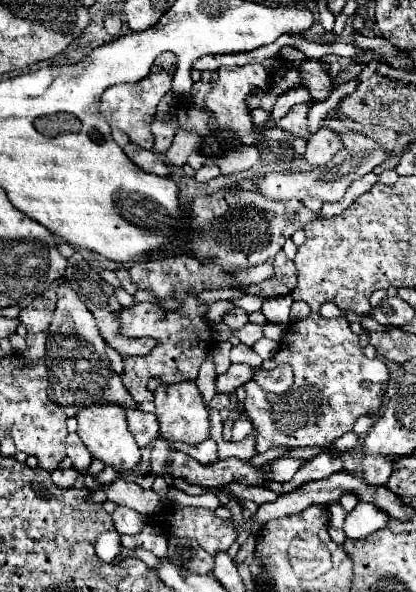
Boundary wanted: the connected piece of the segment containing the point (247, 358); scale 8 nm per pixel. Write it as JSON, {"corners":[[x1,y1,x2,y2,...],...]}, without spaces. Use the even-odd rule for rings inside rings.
{"corners":[[240,343,231,349,230,361,232,363,246,363,252,367,257,367,262,364,263,359,251,347]]}

